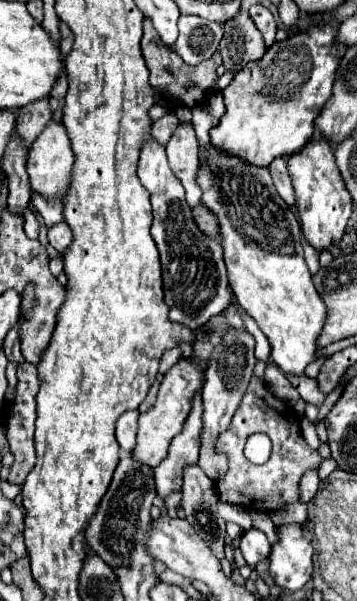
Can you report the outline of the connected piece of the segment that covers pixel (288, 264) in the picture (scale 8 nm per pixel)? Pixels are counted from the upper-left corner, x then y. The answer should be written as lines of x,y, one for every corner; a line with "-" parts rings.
196,107
192,109
192,113
194,113
192,123
196,129
198,147
202,147
208,157
206,165
198,169
202,205
208,207
218,219
220,245
224,251
230,289
236,295
240,307
258,323
262,333
268,337
272,345
272,361
278,365
278,369
284,371
286,375
304,375
306,365
314,361
314,351
318,351
316,339
326,321
326,307
314,289
312,275
304,261
304,251
300,243
302,229
298,223
298,215
278,195
270,171
266,167
254,167
252,163
242,163
242,159
228,155
220,149
214,149
214,145
210,143
210,129
218,125
218,119
214,119
208,113
208,109

